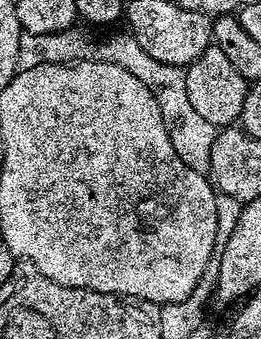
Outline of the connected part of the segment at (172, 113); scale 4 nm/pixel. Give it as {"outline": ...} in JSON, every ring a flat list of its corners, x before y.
{"outline":[[73,26,63,32,53,34,29,34,23,32,18,43,17,70,31,70,41,65,74,64,77,61,111,62,119,65,133,78,138,78,157,101,161,109,162,121,169,130,169,140,177,151,177,156,190,169,206,173,210,169,212,144,216,140,217,126,201,117,190,105,186,89,186,71,176,64,165,64,146,54,134,36,129,32,117,34,103,40,95,40,79,26]]}

